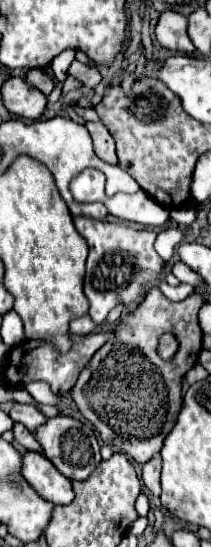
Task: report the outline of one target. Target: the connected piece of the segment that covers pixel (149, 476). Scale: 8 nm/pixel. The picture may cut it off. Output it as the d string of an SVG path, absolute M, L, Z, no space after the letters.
M160 455L152 457L152 459L142 467L144 487L146 487L154 497L160 495L160 469L162 469L162 459L160 459Z

